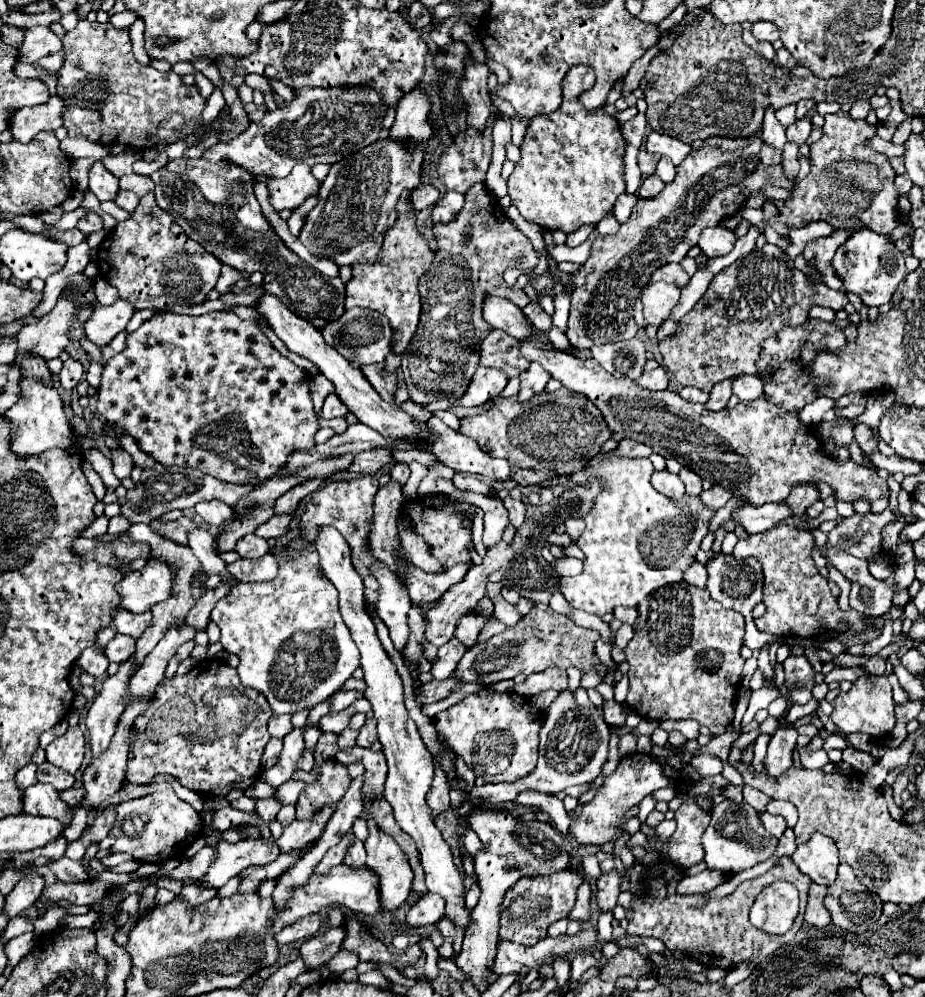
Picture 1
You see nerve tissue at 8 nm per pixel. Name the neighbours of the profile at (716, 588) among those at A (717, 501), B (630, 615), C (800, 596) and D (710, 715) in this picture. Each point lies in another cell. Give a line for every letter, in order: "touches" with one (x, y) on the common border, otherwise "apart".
A: apart
B: apart
C: touches (761, 570)
D: touches (722, 605)

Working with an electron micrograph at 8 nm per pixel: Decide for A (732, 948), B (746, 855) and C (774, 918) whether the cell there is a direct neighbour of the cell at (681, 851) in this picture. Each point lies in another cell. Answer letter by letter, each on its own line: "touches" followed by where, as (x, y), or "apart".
A: touches (672, 861)
B: touches (702, 835)
C: apart

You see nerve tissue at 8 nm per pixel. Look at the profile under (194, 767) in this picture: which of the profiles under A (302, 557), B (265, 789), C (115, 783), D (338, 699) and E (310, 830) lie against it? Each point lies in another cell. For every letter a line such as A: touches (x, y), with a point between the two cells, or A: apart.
A: touches (255, 689)
B: touches (252, 784)
C: touches (130, 739)
D: apart
E: apart

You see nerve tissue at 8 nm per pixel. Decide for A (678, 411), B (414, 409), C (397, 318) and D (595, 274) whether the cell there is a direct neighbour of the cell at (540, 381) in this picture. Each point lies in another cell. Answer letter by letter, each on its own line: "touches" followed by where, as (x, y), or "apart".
A: touches (543, 367)
B: apart
C: apart
D: apart

